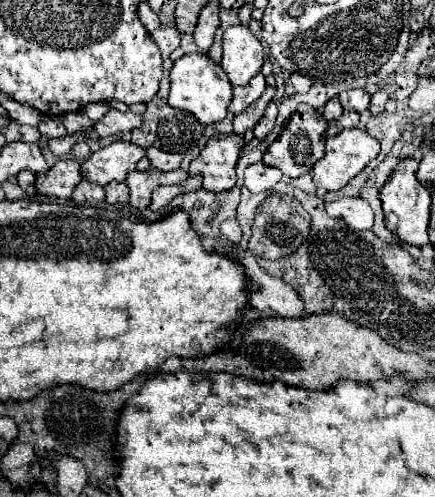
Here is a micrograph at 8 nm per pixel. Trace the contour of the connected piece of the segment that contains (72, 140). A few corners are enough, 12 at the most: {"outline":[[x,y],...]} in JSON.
{"outline":[[67,134],[49,140],[49,148],[55,156],[65,158],[71,154],[73,144],[83,142],[87,136]]}

